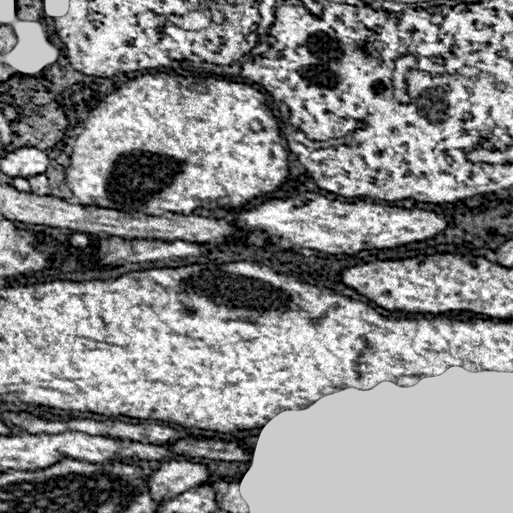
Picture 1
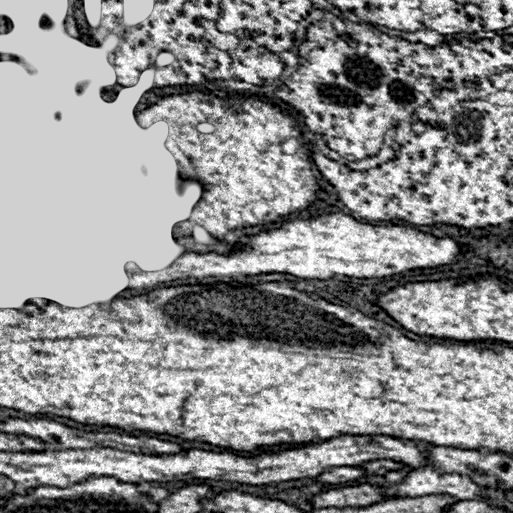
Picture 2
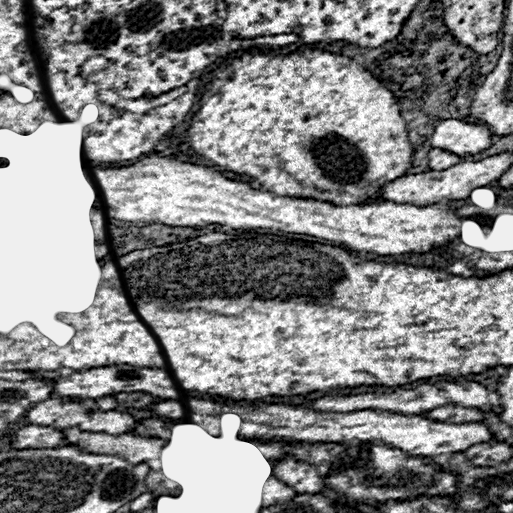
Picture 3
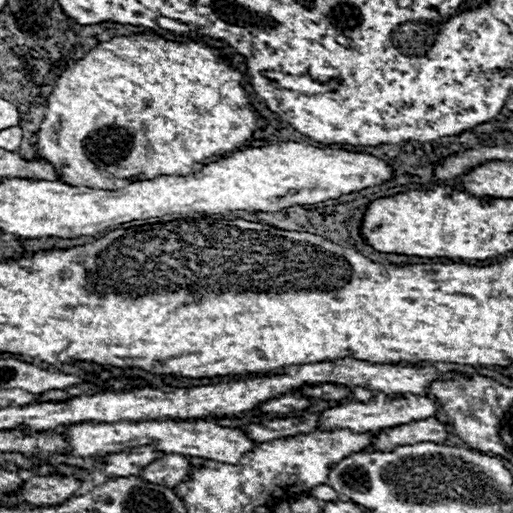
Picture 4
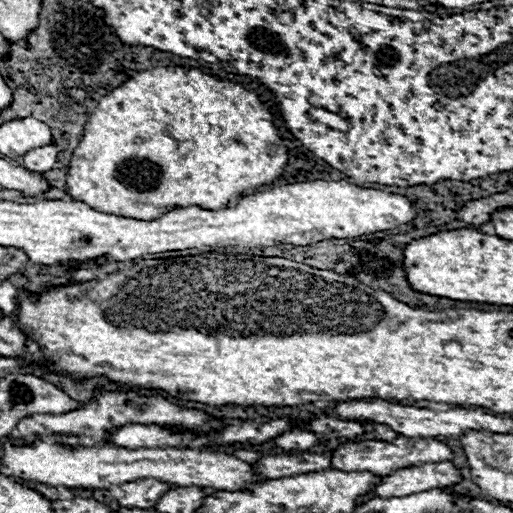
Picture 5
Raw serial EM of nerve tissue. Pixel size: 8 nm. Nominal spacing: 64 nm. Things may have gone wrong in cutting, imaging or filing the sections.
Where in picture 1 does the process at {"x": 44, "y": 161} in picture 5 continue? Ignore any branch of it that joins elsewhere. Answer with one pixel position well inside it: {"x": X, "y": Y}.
{"x": 39, "y": 185}

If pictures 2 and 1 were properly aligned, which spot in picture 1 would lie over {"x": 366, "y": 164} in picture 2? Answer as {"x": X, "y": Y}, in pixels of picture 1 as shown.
{"x": 332, "y": 141}

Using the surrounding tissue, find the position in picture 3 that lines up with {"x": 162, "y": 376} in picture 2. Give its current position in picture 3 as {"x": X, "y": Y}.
{"x": 323, "y": 334}

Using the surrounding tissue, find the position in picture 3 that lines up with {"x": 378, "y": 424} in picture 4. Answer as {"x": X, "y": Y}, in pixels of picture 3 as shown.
{"x": 93, "y": 430}

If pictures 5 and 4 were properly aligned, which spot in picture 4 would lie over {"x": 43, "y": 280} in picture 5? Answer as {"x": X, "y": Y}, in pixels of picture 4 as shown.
{"x": 12, "y": 256}

